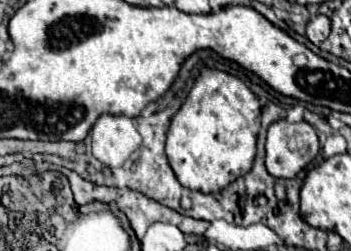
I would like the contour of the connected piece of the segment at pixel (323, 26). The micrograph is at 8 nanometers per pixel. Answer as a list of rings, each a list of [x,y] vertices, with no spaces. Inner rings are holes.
[[[315,16],[313,20],[307,22],[307,30],[305,30],[305,36],[315,44],[319,46],[327,36],[329,36],[329,30],[331,30],[331,20],[327,16]]]

